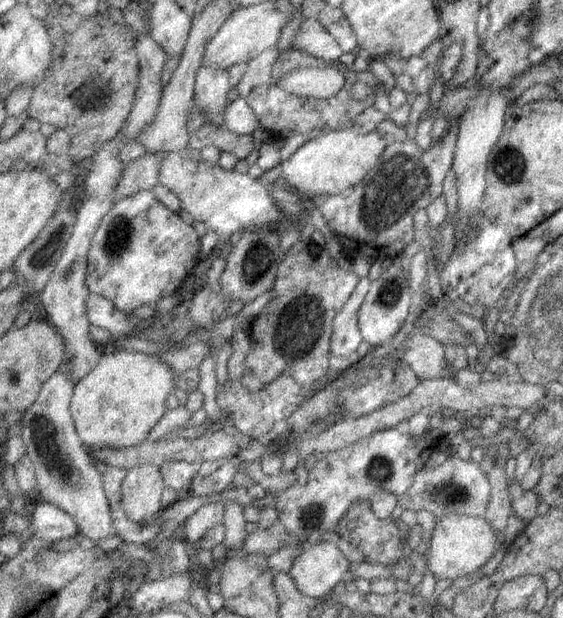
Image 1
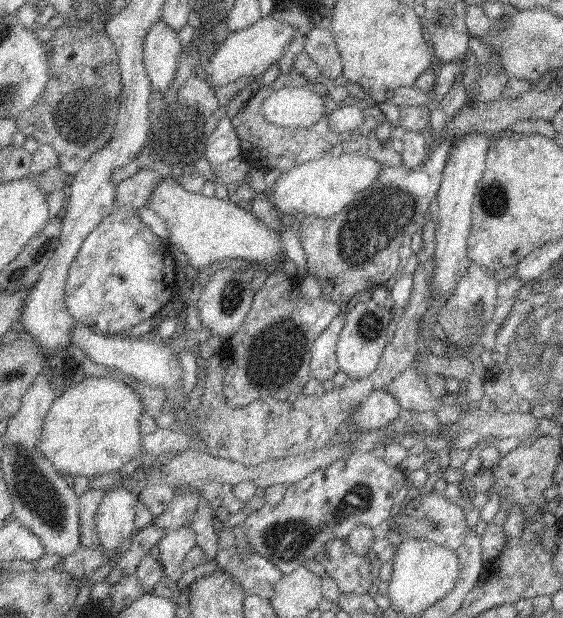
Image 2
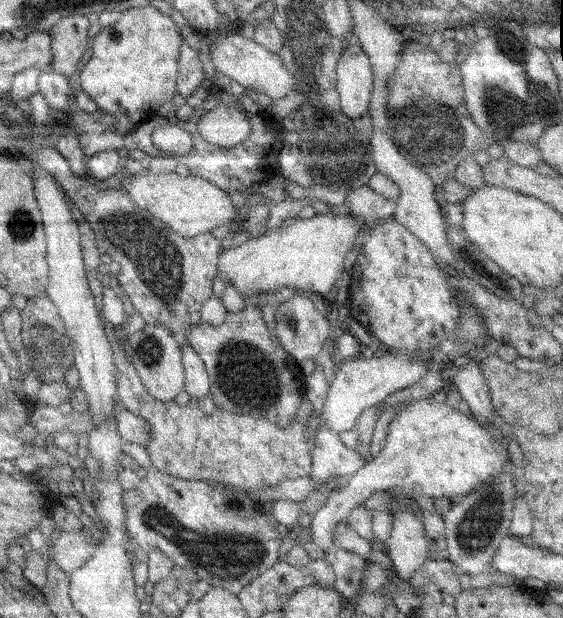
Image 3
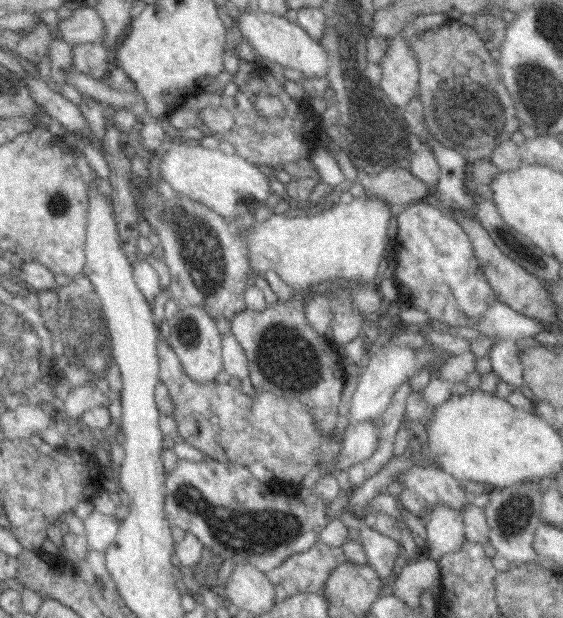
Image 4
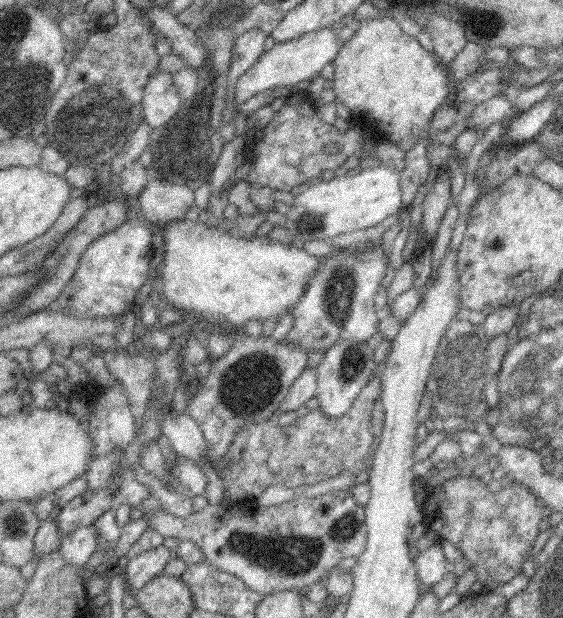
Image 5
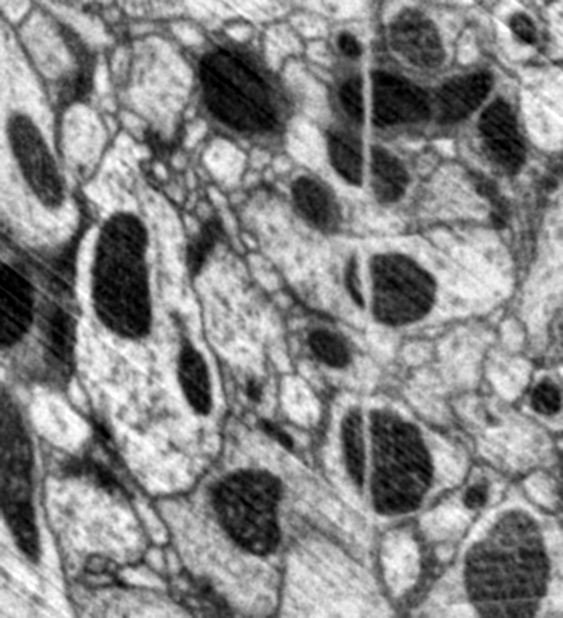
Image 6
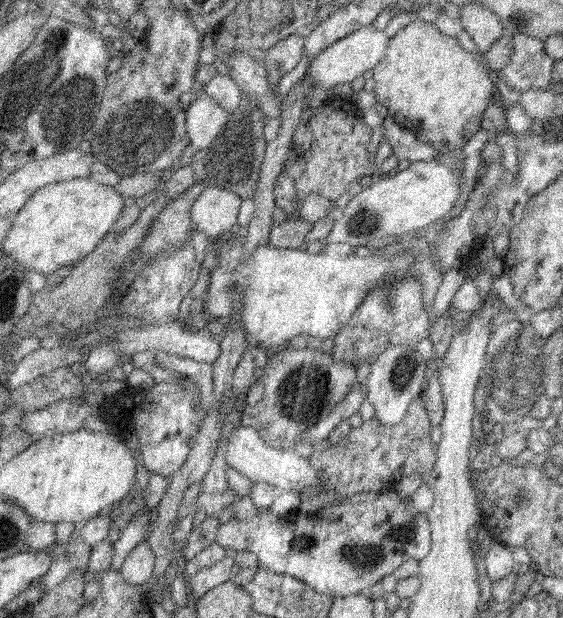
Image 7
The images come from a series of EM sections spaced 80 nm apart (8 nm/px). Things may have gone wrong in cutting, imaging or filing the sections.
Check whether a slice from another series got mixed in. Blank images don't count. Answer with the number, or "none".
6

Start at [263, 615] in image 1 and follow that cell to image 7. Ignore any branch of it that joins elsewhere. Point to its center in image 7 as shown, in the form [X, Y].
[229, 606]

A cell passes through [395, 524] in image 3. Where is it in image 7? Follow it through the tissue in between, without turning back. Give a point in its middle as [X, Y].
[139, 567]

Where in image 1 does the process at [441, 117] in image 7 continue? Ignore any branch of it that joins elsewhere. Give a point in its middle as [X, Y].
[393, 12]

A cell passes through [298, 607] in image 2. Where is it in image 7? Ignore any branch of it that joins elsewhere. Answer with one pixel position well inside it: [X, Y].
[355, 615]

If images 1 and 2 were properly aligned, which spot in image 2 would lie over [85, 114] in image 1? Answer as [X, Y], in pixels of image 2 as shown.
[67, 135]

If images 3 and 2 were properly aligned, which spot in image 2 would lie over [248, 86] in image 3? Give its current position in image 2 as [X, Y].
[269, 66]

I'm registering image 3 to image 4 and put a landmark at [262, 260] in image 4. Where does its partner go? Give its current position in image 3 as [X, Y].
[220, 280]

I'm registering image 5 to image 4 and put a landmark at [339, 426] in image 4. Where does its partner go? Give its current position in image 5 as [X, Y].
[193, 444]

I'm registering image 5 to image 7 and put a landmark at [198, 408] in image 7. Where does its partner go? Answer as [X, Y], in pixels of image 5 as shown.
[145, 397]

